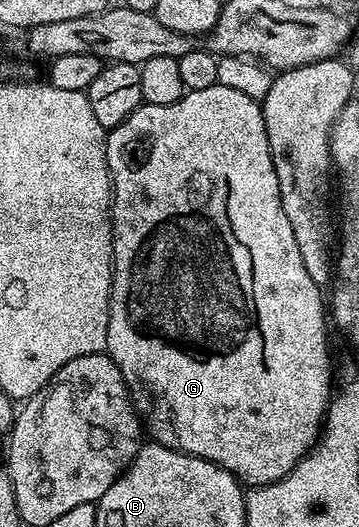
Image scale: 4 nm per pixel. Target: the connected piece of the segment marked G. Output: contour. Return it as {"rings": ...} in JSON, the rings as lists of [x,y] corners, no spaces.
{"rings":[[[219,83],[212,84],[204,90],[195,92],[187,91],[176,102],[168,106],[159,104],[143,104],[124,120],[120,126],[109,129],[106,134],[106,161],[112,181],[112,203],[110,206],[110,227],[114,237],[114,279],[110,282],[110,313],[108,314],[108,338],[106,339],[106,352],[116,362],[120,374],[130,391],[130,400],[134,403],[134,411],[149,439],[155,444],[163,444],[177,452],[183,452],[196,458],[204,458],[208,462],[218,464],[228,470],[236,479],[246,486],[271,484],[284,478],[297,464],[309,454],[311,448],[318,442],[318,437],[324,427],[326,409],[330,407],[332,391],[330,392],[330,379],[334,372],[330,369],[330,340],[326,337],[326,324],[328,328],[328,308],[324,303],[323,289],[304,270],[304,262],[300,258],[300,246],[296,246],[296,234],[292,230],[292,222],[288,222],[288,214],[284,214],[284,206],[280,202],[280,186],[276,182],[276,170],[272,166],[272,154],[268,146],[268,134],[264,126],[262,105],[240,90],[230,89]]]}

